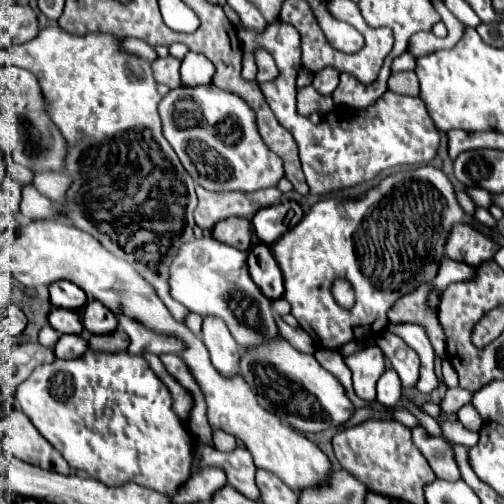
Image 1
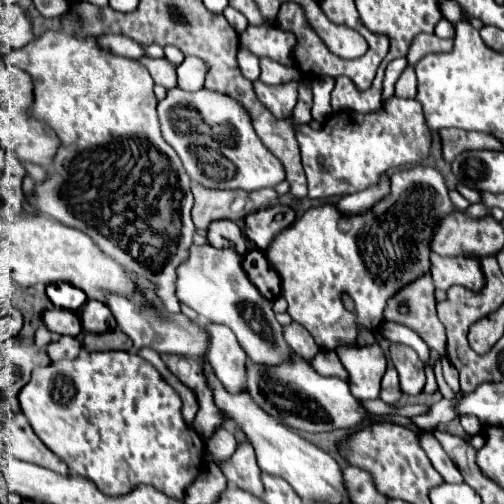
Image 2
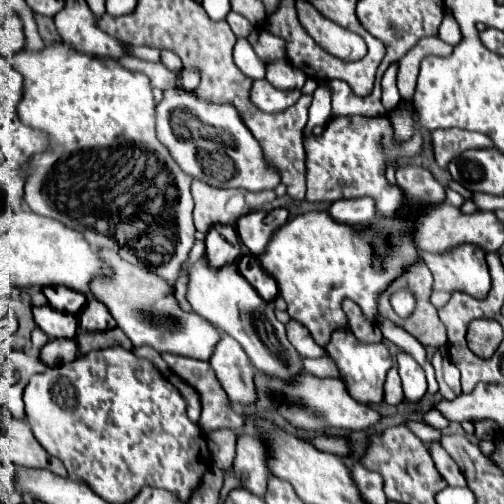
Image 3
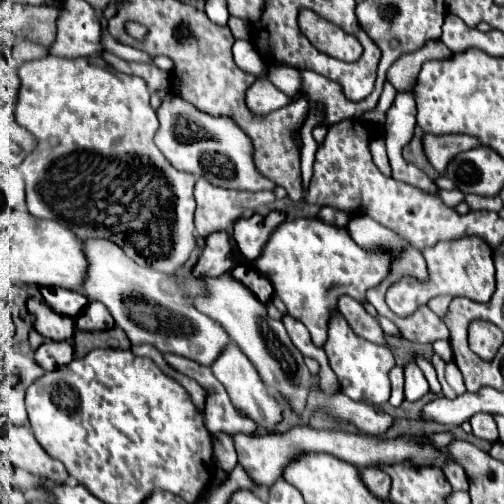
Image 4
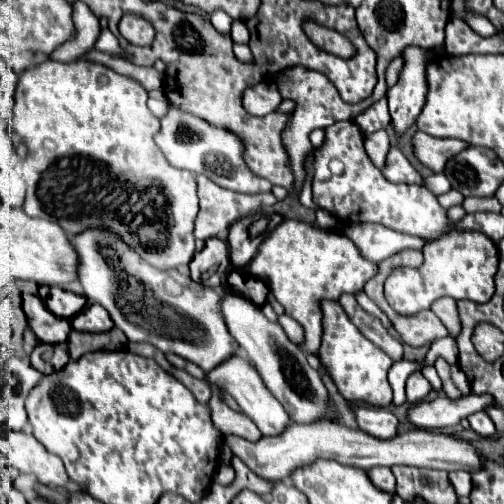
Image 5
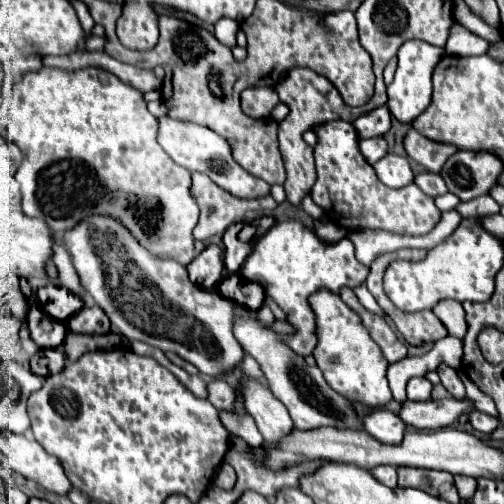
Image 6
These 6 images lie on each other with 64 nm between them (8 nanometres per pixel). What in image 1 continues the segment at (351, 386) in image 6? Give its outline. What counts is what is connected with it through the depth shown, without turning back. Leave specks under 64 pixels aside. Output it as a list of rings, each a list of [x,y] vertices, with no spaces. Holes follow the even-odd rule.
[[[366,346],[344,358],[352,372],[354,392],[362,400],[376,400],[376,382],[386,370],[386,360],[378,346]]]

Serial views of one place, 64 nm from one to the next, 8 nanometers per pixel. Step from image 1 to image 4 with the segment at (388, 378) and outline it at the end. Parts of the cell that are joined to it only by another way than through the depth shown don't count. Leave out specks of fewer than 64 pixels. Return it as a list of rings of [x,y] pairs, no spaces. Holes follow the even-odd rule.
[[[394,366],[390,370],[390,384],[392,384],[390,404],[400,406],[404,400],[404,366]]]

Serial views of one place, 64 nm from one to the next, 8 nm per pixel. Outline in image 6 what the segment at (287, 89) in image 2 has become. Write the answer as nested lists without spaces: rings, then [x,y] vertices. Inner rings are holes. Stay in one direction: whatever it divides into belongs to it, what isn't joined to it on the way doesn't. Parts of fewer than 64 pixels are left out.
[[[248,88],[240,96],[241,107],[252,118],[268,118],[270,110],[278,104],[274,88]]]

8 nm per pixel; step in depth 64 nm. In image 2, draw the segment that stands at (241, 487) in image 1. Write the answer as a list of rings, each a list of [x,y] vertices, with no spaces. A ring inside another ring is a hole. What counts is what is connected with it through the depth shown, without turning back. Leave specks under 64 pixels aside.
[[[248,440],[238,444],[232,460],[228,460],[228,464],[220,464],[220,468],[228,482],[234,482],[238,488],[250,492],[256,498],[264,496],[264,484],[260,480],[262,470],[256,462],[254,448]]]

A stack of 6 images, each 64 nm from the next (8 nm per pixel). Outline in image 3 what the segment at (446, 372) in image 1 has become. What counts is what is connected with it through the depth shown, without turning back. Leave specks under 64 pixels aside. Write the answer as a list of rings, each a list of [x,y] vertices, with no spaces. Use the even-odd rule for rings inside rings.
[[[449,358],[443,359],[443,376],[445,382],[458,396],[462,393],[461,382],[460,382],[460,371],[454,364],[452,364]]]

